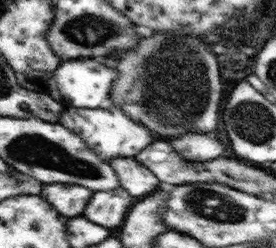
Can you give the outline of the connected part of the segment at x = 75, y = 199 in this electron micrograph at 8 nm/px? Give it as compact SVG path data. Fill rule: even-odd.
M65 183L44 185L46 185L46 191L42 191L40 195L46 197L46 201L50 201L50 205L54 205L54 209L58 209L66 217L82 215L82 211L86 209L90 197L95 192L82 187L82 185Z

